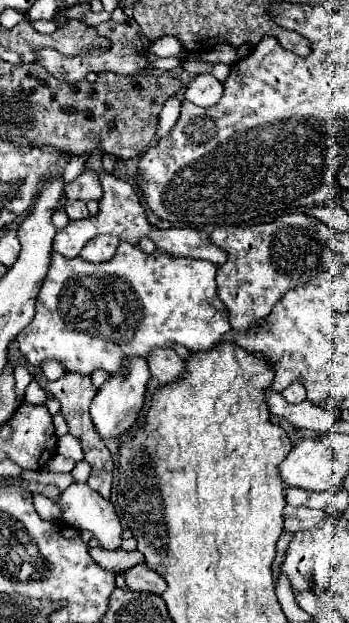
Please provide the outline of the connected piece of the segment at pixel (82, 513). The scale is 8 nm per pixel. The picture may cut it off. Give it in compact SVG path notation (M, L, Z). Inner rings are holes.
M71 484L63 490L59 506L63 510L65 524L79 530L89 530L105 550L121 548L123 528L115 506L87 484Z

